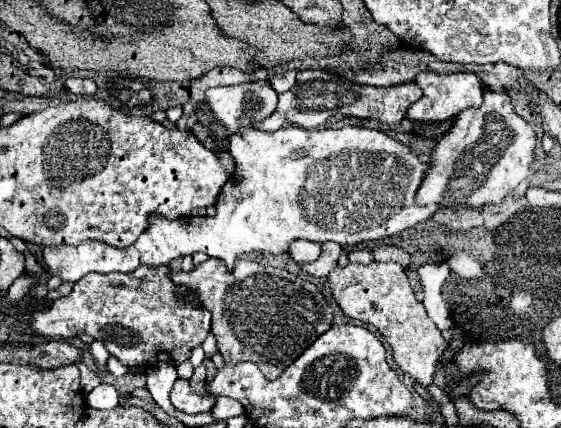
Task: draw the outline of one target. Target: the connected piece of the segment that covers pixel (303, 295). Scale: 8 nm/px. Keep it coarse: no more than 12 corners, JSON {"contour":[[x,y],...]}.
{"contour":[[208,259],[170,281],[212,313],[224,361],[270,381],[334,319],[284,269]]}

